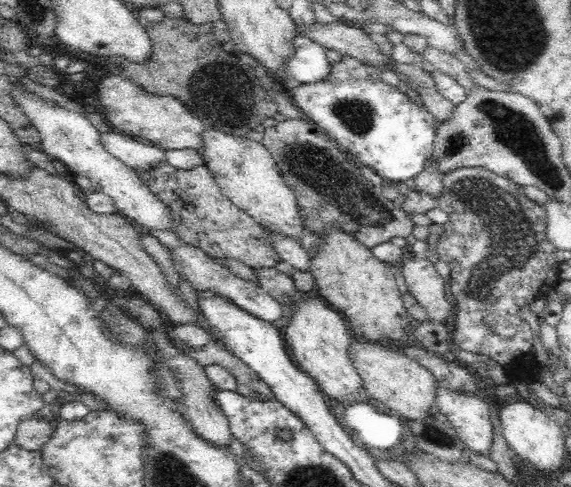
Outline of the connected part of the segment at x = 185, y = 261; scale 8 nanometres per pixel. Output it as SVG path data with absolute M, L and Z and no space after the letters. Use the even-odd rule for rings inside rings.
M195 244L182 245L172 251L172 259L176 263L176 269L190 279L192 287L200 293L213 293L221 297L223 301L232 302L233 305L248 312L258 319L271 322L278 321L281 315L284 315L283 307L277 299L274 299L262 286L256 282L244 280L232 274L227 267L216 265L214 258L208 256L202 248L196 247Z

